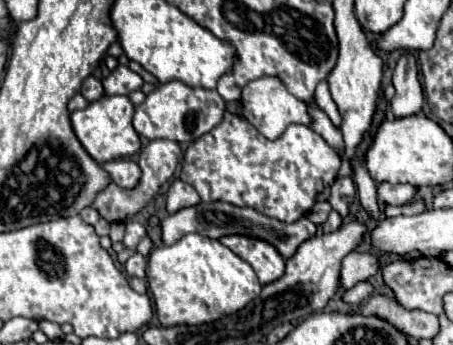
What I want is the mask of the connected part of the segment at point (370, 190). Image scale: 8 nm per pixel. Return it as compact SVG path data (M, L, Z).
M355 164L353 168L353 178L357 182L357 192L361 196L361 206L363 210L373 218L379 220L381 216L381 208L377 204L377 184L375 180L369 176L369 172L365 170L363 164Z

